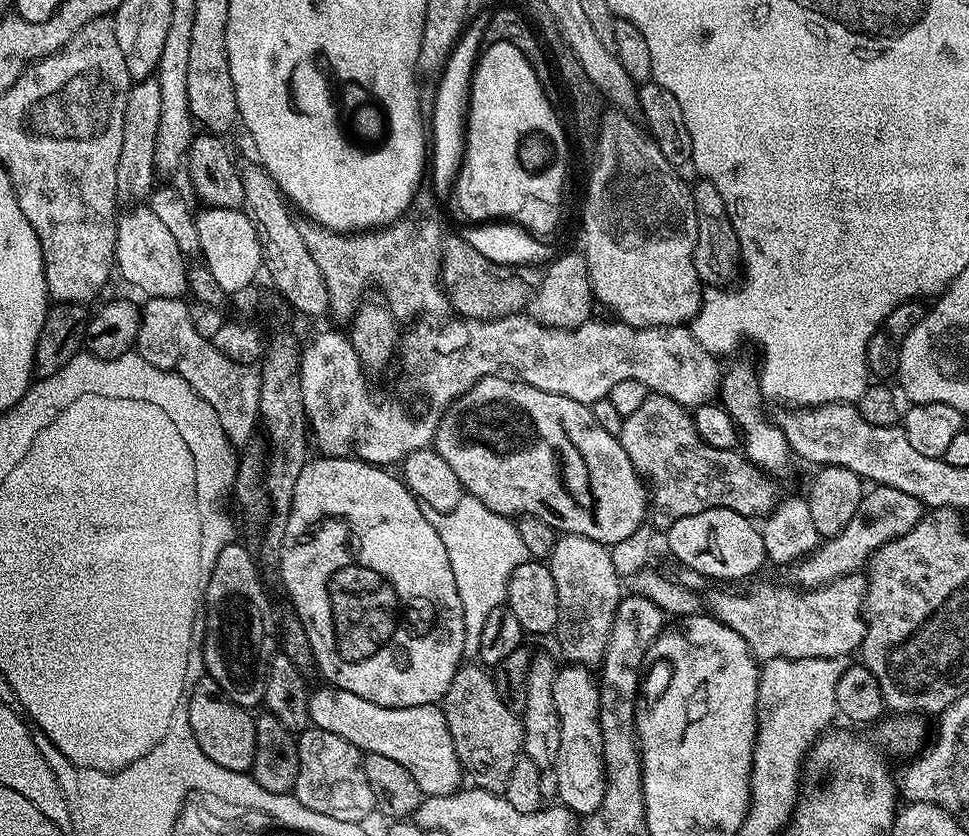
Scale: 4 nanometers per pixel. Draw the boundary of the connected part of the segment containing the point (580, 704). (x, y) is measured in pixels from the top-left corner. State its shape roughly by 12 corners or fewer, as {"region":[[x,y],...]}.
{"region":[[554,678],[559,803],[577,817],[604,805],[597,681]]}

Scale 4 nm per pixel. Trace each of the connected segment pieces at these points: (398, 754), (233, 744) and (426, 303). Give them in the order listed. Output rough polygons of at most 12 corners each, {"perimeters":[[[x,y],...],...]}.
{"perimeters":[[[308,698],[315,727],[394,758],[424,796],[465,779],[440,704]],[[210,675],[190,694],[198,746],[226,770],[248,772],[256,721]],[[401,218],[366,232],[296,225],[331,315],[377,284],[397,321],[449,307],[446,236]]]}

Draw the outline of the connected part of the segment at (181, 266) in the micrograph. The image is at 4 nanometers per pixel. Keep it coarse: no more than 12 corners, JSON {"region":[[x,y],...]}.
{"region":[[147,206],[116,222],[115,267],[145,297],[187,297],[184,253]]}

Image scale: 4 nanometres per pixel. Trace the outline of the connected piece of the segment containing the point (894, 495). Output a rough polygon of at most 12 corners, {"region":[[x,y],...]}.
{"region":[[869,487],[838,534],[791,565],[800,590],[860,572],[925,515],[912,494]]}

